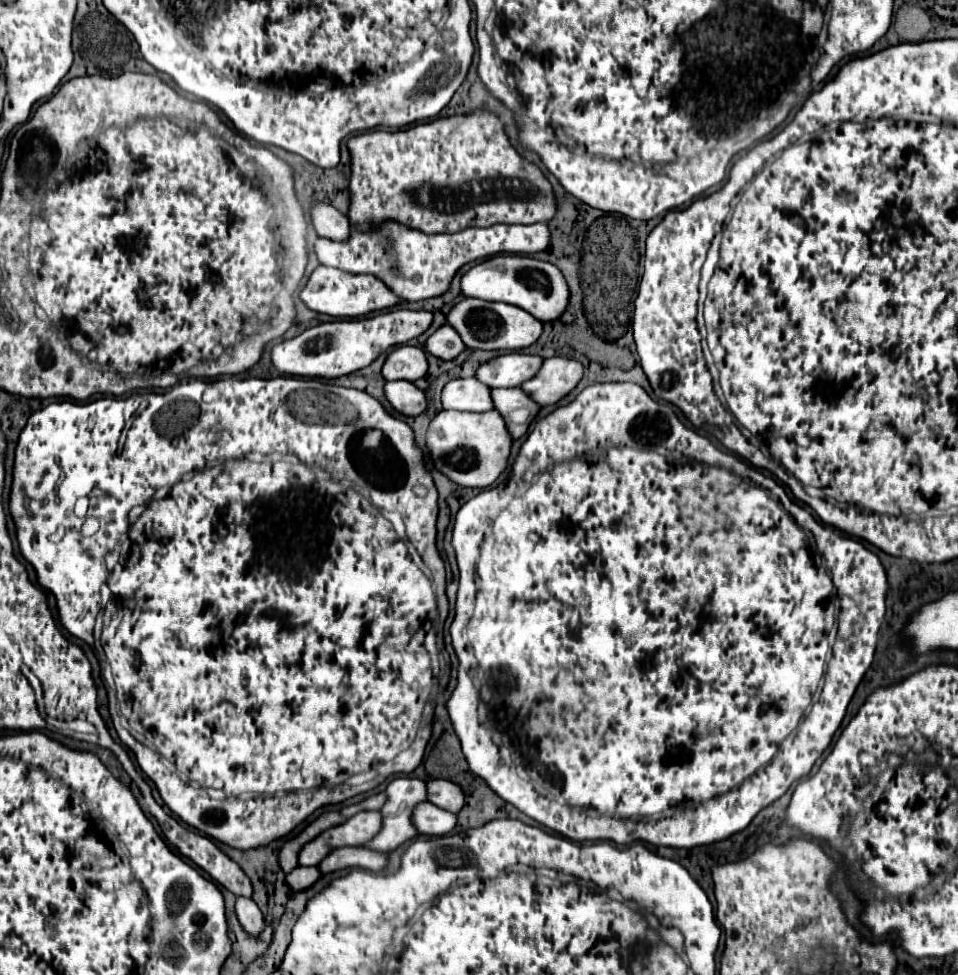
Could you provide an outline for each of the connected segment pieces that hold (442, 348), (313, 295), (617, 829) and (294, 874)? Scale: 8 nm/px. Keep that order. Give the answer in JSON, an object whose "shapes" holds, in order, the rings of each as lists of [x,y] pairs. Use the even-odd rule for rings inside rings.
{"shapes":[[[[442,325],[440,329],[436,329],[426,341],[426,351],[438,359],[454,359],[462,349],[464,343],[450,325]]],[[[334,267],[314,269],[306,287],[300,291],[300,301],[312,311],[332,317],[362,317],[372,311],[388,309],[398,303],[396,295],[374,275],[352,275]]],[[[592,383],[592,385],[588,385],[588,387],[586,387],[586,389],[582,389],[582,391],[580,391],[580,393],[578,393],[578,395],[576,395],[576,399],[574,399],[574,401],[572,401],[572,403],[568,403],[568,405],[564,405],[564,407],[558,407],[558,409],[554,409],[554,411],[552,411],[552,413],[550,413],[550,415],[546,415],[546,417],[542,417],[542,419],[540,419],[540,421],[538,421],[538,423],[536,423],[536,425],[534,425],[534,429],[532,429],[532,433],[530,433],[530,435],[528,435],[528,439],[526,439],[526,441],[524,441],[524,443],[522,443],[522,447],[520,447],[520,451],[518,451],[518,455],[516,455],[516,457],[514,457],[514,463],[512,463],[512,471],[510,471],[510,477],[508,477],[508,481],[506,481],[506,483],[501,483],[501,484],[500,484],[500,485],[498,485],[498,487],[494,487],[494,488],[491,488],[491,489],[487,489],[487,490],[484,490],[484,491],[482,491],[482,492],[480,492],[480,493],[478,493],[478,495],[476,495],[476,497],[474,497],[474,499],[470,499],[470,501],[468,501],[468,503],[464,503],[464,505],[462,505],[462,507],[460,507],[460,511],[458,511],[458,513],[456,513],[456,523],[454,523],[454,531],[452,531],[452,547],[454,547],[454,553],[456,553],[456,561],[458,561],[458,567],[460,567],[460,585],[458,585],[458,595],[456,595],[456,617],[454,617],[454,623],[452,623],[452,627],[450,627],[450,635],[452,635],[452,645],[454,645],[454,651],[456,651],[456,657],[458,657],[458,685],[456,685],[456,689],[454,689],[454,691],[452,691],[452,695],[450,695],[450,699],[448,699],[448,701],[446,701],[446,711],[448,711],[448,717],[450,717],[450,721],[452,721],[452,727],[454,727],[454,731],[456,731],[456,735],[458,735],[458,739],[460,739],[460,745],[462,745],[462,753],[464,753],[464,757],[466,757],[466,761],[468,761],[468,767],[470,767],[470,771],[474,771],[474,775],[478,775],[478,777],[482,777],[482,779],[484,779],[484,781],[486,781],[486,783],[488,783],[488,785],[490,785],[490,789],[492,789],[492,791],[494,791],[494,793],[496,793],[496,795],[500,795],[500,797],[502,797],[502,799],[504,799],[504,801],[508,801],[508,803],[512,803],[512,805],[514,805],[514,807],[518,807],[518,809],[520,809],[520,811],[522,811],[522,813],[526,813],[526,815],[528,815],[528,817],[532,817],[532,819],[536,819],[536,821],[538,821],[538,823],[540,823],[540,825],[546,825],[546,827],[548,827],[548,829],[552,829],[552,831],[556,831],[556,833],[560,833],[560,835],[564,835],[564,837],[568,837],[568,839],[572,839],[572,841],[590,841],[590,839],[610,839],[610,841],[616,841],[616,843],[620,843],[620,845],[628,845],[628,843],[634,843],[634,841],[646,841],[646,843],[650,843],[650,845],[652,845],[652,846],[656,846],[656,847],[658,847],[658,846],[664,846],[664,847],[682,847],[682,849],[692,849],[692,847],[698,847],[698,846],[701,846],[701,845],[708,845],[708,843],[714,843],[714,841],[722,841],[722,839],[728,839],[728,837],[730,837],[730,835],[734,835],[734,833],[738,833],[738,831],[744,831],[744,829],[746,829],[746,827],[748,827],[748,823],[750,823],[750,821],[752,821],[752,819],[754,819],[754,817],[756,817],[756,813],[758,813],[758,811],[760,811],[760,809],[764,809],[764,807],[766,807],[766,805],[770,805],[770,803],[772,803],[772,801],[776,801],[776,799],[778,799],[778,797],[782,797],[782,795],[784,795],[784,793],[786,793],[786,791],[788,791],[788,787],[790,787],[790,785],[792,785],[792,781],[798,781],[798,779],[800,779],[800,777],[804,777],[804,775],[808,775],[808,773],[810,773],[810,769],[812,769],[812,765],[814,765],[814,763],[816,763],[816,759],[818,759],[818,757],[820,757],[820,755],[822,755],[822,751],[824,751],[824,749],[826,749],[826,747],[828,747],[828,745],[830,745],[830,743],[832,743],[832,737],[834,737],[834,733],[836,733],[836,731],[838,731],[838,727],[840,727],[840,723],[842,723],[842,719],[844,719],[844,713],[846,713],[846,707],[848,707],[848,703],[850,703],[850,699],[852,699],[852,695],[854,695],[854,691],[856,691],[856,687],[858,687],[858,683],[860,683],[860,681],[862,681],[862,677],[864,677],[864,673],[866,673],[866,671],[868,671],[868,667],[870,667],[870,665],[872,665],[872,659],[874,659],[874,651],[876,651],[876,643],[878,643],[878,631],[880,631],[880,625],[882,625],[882,621],[884,621],[884,615],[886,615],[886,593],[888,593],[888,579],[886,579],[886,571],[884,571],[884,567],[882,567],[882,563],[880,563],[880,559],[878,559],[878,557],[876,557],[876,555],[874,555],[874,553],[872,553],[872,551],[868,551],[868,549],[866,549],[866,547],[864,547],[864,545],[862,545],[862,543],[858,543],[858,541],[854,541],[854,539],[850,539],[850,537],[846,537],[846,535],[842,535],[842,533],[840,533],[840,531],[836,531],[836,529],[834,529],[834,527],[830,527],[830,525],[824,525],[824,523],[820,523],[820,521],[816,521],[816,519],[814,519],[814,517],[812,517],[812,515],[810,515],[810,513],[808,513],[808,511],[806,511],[806,509],[802,509],[802,507],[798,507],[798,505],[796,505],[796,503],[792,503],[792,501],[790,501],[790,497],[788,497],[788,495],[786,495],[786,493],[784,493],[784,489],[782,489],[782,487],[780,487],[780,485],[778,485],[778,483],[776,483],[776,481],[774,481],[774,479],[770,479],[770,477],[764,477],[764,475],[762,475],[762,473],[758,473],[758,471],[756,471],[756,469],[754,469],[754,467],[750,467],[750,465],[746,465],[746,463],[744,463],[744,461],[740,461],[740,459],[738,459],[738,457],[736,457],[736,455],[732,455],[732,453],[724,453],[724,451],[720,451],[720,449],[718,449],[718,447],[716,447],[716,445],[714,445],[714,443],[712,443],[712,440],[711,440],[711,439],[710,439],[710,438],[709,438],[709,437],[708,437],[708,436],[706,436],[706,435],[702,435],[702,434],[699,434],[699,433],[696,433],[696,431],[692,431],[692,429],[688,429],[688,427],[684,427],[684,425],[682,425],[682,421],[680,421],[680,419],[678,419],[678,417],[676,417],[676,413],[674,413],[674,411],[672,411],[672,407],[670,407],[670,405],[664,405],[664,403],[658,403],[658,401],[654,401],[654,399],[652,399],[652,397],[650,397],[650,395],[648,395],[648,393],[646,393],[646,391],[644,391],[644,389],[642,389],[642,387],[640,387],[640,385],[636,385],[636,383]],[[690,451],[706,451],[706,463],[704,463],[704,461],[702,461],[702,459],[704,459],[704,457],[700,457],[700,455],[704,455],[704,453],[694,453],[694,455],[698,455],[698,457],[692,457],[692,453],[690,453]],[[708,461],[710,461],[710,465],[712,465],[712,461],[736,461],[736,475],[734,475],[734,471],[726,471],[726,467],[718,467],[718,465],[716,465],[716,463],[714,463],[714,467],[710,467],[710,465],[708,465]],[[802,529],[808,529],[808,531],[812,531],[812,535],[814,535],[814,539],[816,539],[816,545],[818,545],[818,551],[816,551],[816,547],[814,547],[814,545],[812,545],[812,547],[810,547],[810,535],[806,535],[806,531],[802,531]],[[834,587],[836,587],[836,591],[838,591],[838,597],[840,597],[840,605],[842,605],[842,611],[840,611],[840,619],[838,619],[838,637],[836,637],[836,643],[834,643],[834,647],[832,647],[832,659],[830,659],[830,663],[828,663],[828,667],[826,667],[826,673],[824,673],[824,663],[826,663],[826,653],[828,653],[828,651],[830,651],[830,643],[828,643],[828,633],[830,633],[830,631],[832,631],[832,625],[834,625],[834,623],[836,623],[836,605],[834,605],[834,603],[832,603],[832,599],[830,599],[830,595],[832,595],[832,589],[834,589]],[[822,675],[824,675],[824,689],[822,689],[822,693],[820,693],[820,699],[818,699],[818,701],[816,701],[816,703],[814,703],[814,705],[812,705],[812,711],[810,711],[810,715],[808,715],[808,719],[804,719],[804,721],[802,721],[802,723],[800,723],[800,719],[802,719],[802,715],[804,715],[804,711],[806,711],[806,709],[808,709],[808,705],[810,705],[810,701],[812,701],[812,695],[814,695],[814,691],[816,691],[816,689],[818,689],[818,685],[820,685],[820,681],[822,681]],[[538,765],[540,765],[540,779],[542,779],[542,789],[544,789],[544,793],[542,793],[542,795],[540,795],[540,793],[538,793]]],[[[294,867],[294,871],[290,871],[286,875],[286,885],[292,891],[304,891],[308,889],[316,879],[320,877],[318,867]]]]}

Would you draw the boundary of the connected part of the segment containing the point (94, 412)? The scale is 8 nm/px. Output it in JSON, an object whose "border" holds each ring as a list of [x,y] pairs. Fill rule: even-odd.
{"border":[[[226,377],[226,379],[218,379],[218,381],[214,381],[214,383],[204,383],[204,381],[200,381],[200,379],[186,379],[186,381],[180,381],[178,385],[170,387],[166,393],[136,393],[128,397],[128,399],[116,399],[116,397],[112,399],[112,397],[102,397],[102,399],[94,399],[94,401],[90,401],[90,403],[58,401],[58,403],[50,403],[50,405],[46,405],[46,407],[42,407],[42,409],[38,409],[36,413],[32,413],[32,415],[30,415],[30,419],[28,419],[26,427],[24,427],[24,429],[22,429],[22,433],[20,433],[18,445],[16,445],[16,459],[14,459],[14,481],[12,481],[14,489],[10,491],[10,513],[12,513],[12,519],[14,519],[14,523],[16,523],[16,537],[18,537],[18,543],[20,543],[20,551],[22,551],[22,555],[24,555],[24,559],[26,559],[28,563],[32,563],[32,565],[34,565],[34,569],[36,569],[36,575],[38,575],[38,583],[40,583],[42,587],[50,589],[50,591],[56,595],[56,603],[58,603],[58,613],[60,613],[60,621],[62,621],[62,625],[64,625],[64,627],[66,627],[66,629],[68,629],[68,631],[70,631],[74,637],[78,637],[78,639],[86,641],[86,644],[89,646],[93,646],[95,641],[94,625],[96,616],[100,612],[101,607],[103,608],[106,606],[104,631],[102,631],[102,637],[100,637],[100,639],[102,639],[102,645],[104,645],[104,649],[106,649],[106,657],[108,657],[108,663],[110,663],[110,667],[112,667],[114,681],[116,681],[116,689],[118,689],[118,695],[113,697],[108,695],[108,708],[111,719],[118,716],[120,719],[120,727],[116,727],[116,731],[118,731],[117,734],[118,737],[120,737],[121,743],[124,743],[126,747],[130,747],[130,749],[134,751],[134,755],[136,755],[136,761],[138,761],[140,769],[142,769],[142,771],[148,775],[148,779],[152,779],[152,783],[156,785],[156,789],[158,789],[160,797],[164,799],[164,803],[166,803],[166,805],[168,805],[168,807],[170,807],[170,809],[172,809],[172,811],[174,811],[174,813],[176,813],[176,815],[178,815],[178,817],[180,817],[184,823],[188,823],[190,827],[196,827],[198,831],[206,833],[208,837],[214,837],[216,841],[220,841],[220,843],[226,843],[226,845],[230,845],[230,847],[236,847],[236,849],[252,849],[252,847],[268,845],[270,841],[274,841],[274,839],[278,839],[278,837],[282,837],[282,835],[288,835],[288,833],[290,833],[290,831],[292,831],[292,829],[294,829],[298,823],[302,823],[302,821],[304,821],[308,815],[312,815],[312,813],[314,813],[318,807],[322,807],[322,805],[328,805],[328,803],[340,803],[340,801],[344,801],[344,799],[348,799],[348,797],[352,797],[352,795],[364,793],[364,791],[368,791],[368,789],[374,789],[374,787],[378,785],[378,779],[372,779],[372,781],[368,781],[368,783],[364,783],[364,785],[360,785],[360,787],[354,787],[354,773],[370,771],[370,769],[374,769],[374,767],[381,765],[383,767],[383,780],[385,780],[386,777],[396,773],[410,774],[416,769],[416,767],[418,767],[418,763],[424,759],[425,749],[431,736],[431,730],[428,728],[422,728],[423,730],[421,729],[419,731],[417,737],[416,731],[418,731],[418,723],[420,723],[420,719],[422,719],[422,709],[424,709],[424,703],[426,703],[426,699],[430,697],[430,689],[432,689],[430,685],[434,685],[434,679],[436,679],[436,667],[434,667],[434,657],[436,657],[436,655],[432,655],[432,653],[426,649],[426,641],[424,641],[424,629],[422,629],[422,625],[424,625],[424,621],[426,621],[426,613],[434,613],[434,611],[436,611],[436,597],[438,597],[438,601],[440,601],[440,603],[438,603],[440,607],[448,607],[448,599],[446,599],[446,595],[444,595],[444,589],[446,589],[446,581],[444,581],[444,577],[446,577],[446,571],[444,571],[444,563],[442,563],[442,559],[440,559],[440,555],[438,555],[438,549],[436,549],[438,493],[436,493],[436,487],[434,487],[434,483],[432,483],[432,477],[426,473],[426,469],[424,469],[422,465],[424,465],[424,463],[422,463],[422,451],[420,451],[420,449],[414,445],[414,435],[412,435],[412,429],[408,427],[408,423],[404,423],[404,421],[400,421],[400,419],[392,417],[388,411],[384,411],[384,407],[382,407],[382,405],[380,405],[380,403],[378,403],[374,397],[370,397],[370,395],[368,395],[368,393],[364,393],[364,391],[358,391],[358,389],[348,389],[348,387],[338,387],[338,385],[328,385],[328,383],[320,383],[320,381],[316,381],[316,379],[298,379],[298,377],[276,377],[276,379],[236,379],[236,377]],[[350,403],[352,403],[352,405],[354,405],[354,409],[356,409],[356,419],[354,419],[354,415],[350,415],[350,419],[346,419],[346,411],[348,411],[348,405],[350,405]],[[402,447],[404,447],[404,461],[364,461],[364,459],[368,459],[368,457],[376,457],[376,459],[390,459],[390,457],[398,455],[398,451],[402,451]],[[306,465],[322,467],[322,469],[326,469],[326,471],[328,471],[330,475],[334,475],[334,477],[332,477],[332,479],[320,479],[320,477],[316,477],[316,475],[312,473],[312,469],[310,469],[310,467],[306,467]],[[184,475],[194,475],[194,477],[192,477],[192,479],[188,479],[188,481],[184,481]],[[356,477],[360,477],[360,479],[364,481],[364,485],[366,485],[366,487],[370,487],[370,493],[367,496],[368,501],[366,501],[364,497],[360,497],[360,495],[358,495],[354,489],[350,489],[350,487],[342,487],[342,485],[338,483],[340,479],[350,479],[350,481],[354,481]],[[166,485],[170,485],[170,487],[172,487],[170,495],[168,495],[166,499],[154,500],[154,493],[156,493],[158,489],[166,487]],[[340,493],[342,493],[342,495],[346,495],[346,501],[340,501],[340,499],[338,499],[338,495],[340,495]],[[78,497],[88,497],[88,499],[90,499],[87,515],[98,518],[100,523],[99,530],[93,534],[92,537],[82,537],[78,531],[72,531],[72,525],[74,525],[74,503],[76,503],[76,499],[78,499]],[[334,507],[338,507],[338,509],[344,509],[344,519],[342,519],[342,517],[338,519],[338,511],[336,511]],[[374,509],[378,510],[390,523],[391,521],[388,519],[388,515],[393,516],[394,513],[396,516],[402,515],[402,519],[404,519],[406,538],[404,537],[404,539],[398,539],[399,534],[394,533],[394,529],[392,529],[393,524],[390,525],[388,521],[386,521],[386,529],[384,529],[384,527],[382,527],[382,529],[378,527],[378,531],[376,531],[376,533],[372,533],[372,535],[370,535],[370,533],[364,533],[364,529],[366,529],[366,527],[360,527],[360,525],[364,525],[364,523],[374,523]],[[408,542],[412,543],[412,545],[416,547],[416,551],[420,553],[420,557],[422,557],[422,561],[424,561],[424,563],[415,563],[412,559],[410,559],[407,547]],[[425,565],[428,565],[428,571],[432,571],[432,581],[434,581],[434,585],[436,585],[436,597],[434,597],[434,591],[432,591],[432,585],[430,585],[428,577],[426,577],[425,573],[423,572],[423,567],[425,567]],[[122,716],[124,716],[126,719],[128,717],[128,721],[130,721],[132,729],[136,729],[138,733],[142,733],[142,735],[144,735],[144,739],[146,739],[146,735],[150,735],[148,743],[138,743],[138,739],[135,739],[133,733],[131,732],[130,725],[129,728],[126,728],[122,725]],[[278,793],[284,793],[284,795],[280,795],[280,801],[268,801],[268,799],[272,799],[272,797],[274,797],[274,795],[278,795]]]}

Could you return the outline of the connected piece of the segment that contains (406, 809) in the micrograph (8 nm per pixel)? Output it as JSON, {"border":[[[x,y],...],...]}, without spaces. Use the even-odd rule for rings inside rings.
{"border":[[[396,777],[386,785],[386,803],[382,805],[382,827],[364,847],[380,853],[390,853],[404,841],[418,835],[410,823],[410,813],[416,803],[426,801],[426,783],[414,777]]]}

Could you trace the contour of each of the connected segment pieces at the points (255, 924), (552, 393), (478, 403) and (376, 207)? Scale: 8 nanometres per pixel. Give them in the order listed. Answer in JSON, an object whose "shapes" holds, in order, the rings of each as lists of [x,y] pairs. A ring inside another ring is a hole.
{"shapes":[[[[236,897],[236,915],[240,925],[250,933],[250,935],[260,935],[264,929],[264,917],[258,905],[250,897]]],[[[566,357],[544,359],[538,375],[522,383],[522,391],[528,393],[540,407],[558,403],[566,393],[570,393],[582,379],[582,365]]],[[[474,377],[452,379],[442,389],[442,407],[456,411],[490,411],[494,409],[490,387],[484,387]]],[[[474,111],[462,117],[438,117],[432,123],[414,125],[406,131],[372,131],[350,137],[348,149],[352,153],[350,179],[350,223],[358,229],[384,219],[396,219],[408,227],[424,233],[454,233],[464,227],[488,227],[494,223],[538,223],[552,219],[556,213],[552,187],[542,171],[524,161],[510,145],[502,123],[488,111]]]]}

